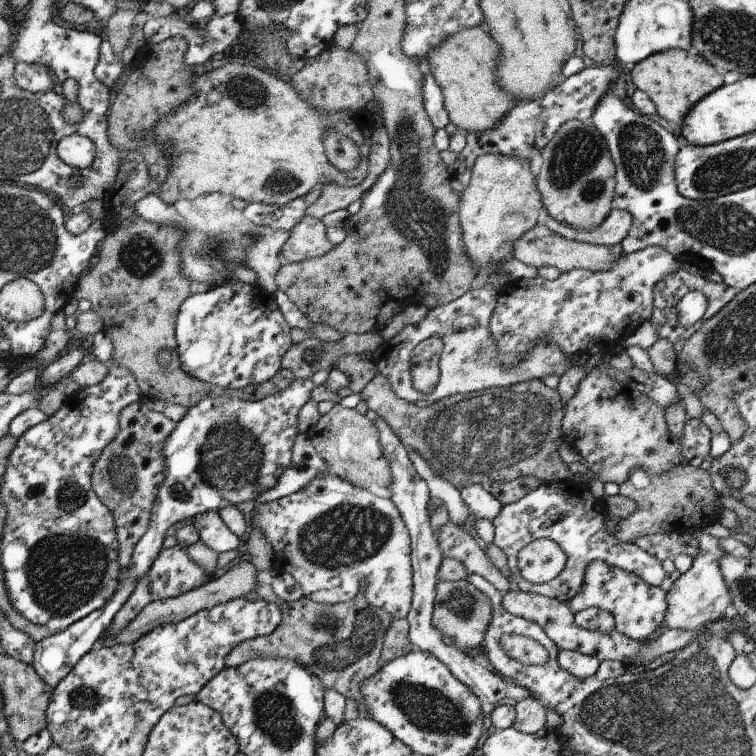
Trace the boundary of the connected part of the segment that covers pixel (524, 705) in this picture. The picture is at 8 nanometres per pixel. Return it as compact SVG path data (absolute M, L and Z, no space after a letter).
M537 698L522 699L515 706L513 728L525 734L535 734L547 725L547 710Z

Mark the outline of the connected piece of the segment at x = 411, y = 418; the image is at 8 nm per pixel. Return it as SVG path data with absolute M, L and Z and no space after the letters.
M376 376L359 393L360 399L382 418L403 446L413 449L456 489L480 484L490 488L501 481L531 475L543 483L573 479L559 456L565 406L556 389L530 380L510 387L491 387L478 393L441 399L427 408L415 408L400 399L384 376Z

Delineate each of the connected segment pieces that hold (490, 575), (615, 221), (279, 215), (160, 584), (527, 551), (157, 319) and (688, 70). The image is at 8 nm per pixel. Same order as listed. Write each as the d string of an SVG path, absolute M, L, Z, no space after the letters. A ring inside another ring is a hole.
M450 520L435 536L445 557L458 560L469 574L482 576L502 596L509 592L510 584L507 579L511 577L511 571L507 557L498 546L488 543L488 550L483 553L474 540L471 528L461 527Z
M612 209L598 228L592 231L574 231L568 226L562 225L552 216L546 216L546 227L561 235L562 237L574 240L583 241L596 245L605 245L611 247L615 244L621 244L622 240L630 233L633 217L630 212L621 209Z
M299 197L283 206L266 205L252 201L243 212L251 225L290 230L304 218L305 209L308 206L304 197Z
M179 545L162 550L160 557L149 571L153 599L178 597L206 584L215 576L208 577Z
M537 539L517 553L517 570L522 579L536 585L559 576L566 562L566 554L551 539Z
M138 216L131 224L122 225L106 236L90 273L84 274L77 283L74 299L77 302L81 299L90 301L92 310L105 320L104 334L113 340L112 364L133 372L142 398L169 401L186 408L198 405L210 396L224 397L226 394L226 399L246 396L246 400L258 401L288 388L295 377L284 368L262 385L256 385L256 388L249 385L240 392L212 386L188 375L182 368L177 348L177 318L180 306L191 296L191 281L181 272L179 245L184 238L185 232L176 225L162 225ZM106 278L110 278L108 286ZM162 347L169 348L172 354L166 369L157 362L157 354Z
M681 49L652 54L634 65L631 73L634 85L652 100L657 114L678 127L682 126L690 110L700 100L719 87L725 86L722 72L718 68L706 63L702 55Z

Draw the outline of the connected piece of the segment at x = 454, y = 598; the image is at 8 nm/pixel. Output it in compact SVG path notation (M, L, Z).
M467 580L462 581L440 581L435 587L435 602L433 605L433 624L450 640L455 643L454 646L469 654L469 650L473 647L481 648L483 639L485 638L486 632L488 631L489 625L493 614L491 608L491 601L486 594L478 590L476 586L469 584Z

